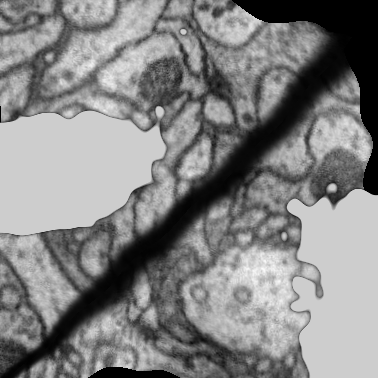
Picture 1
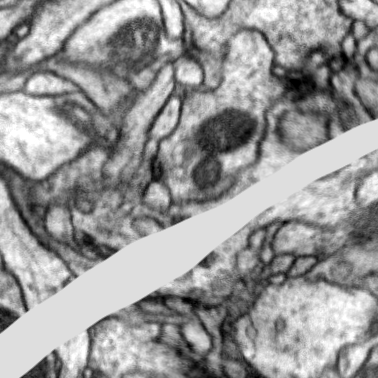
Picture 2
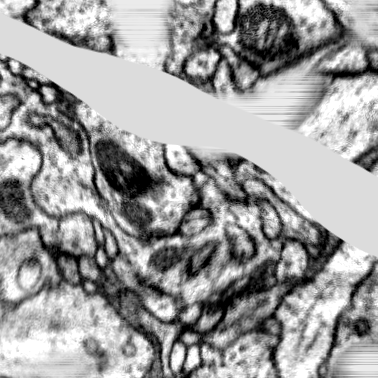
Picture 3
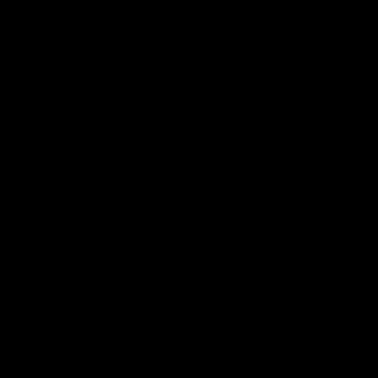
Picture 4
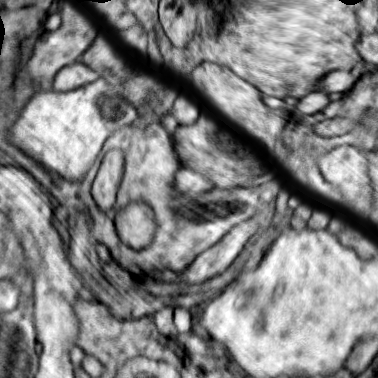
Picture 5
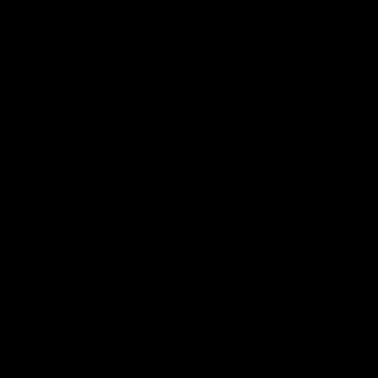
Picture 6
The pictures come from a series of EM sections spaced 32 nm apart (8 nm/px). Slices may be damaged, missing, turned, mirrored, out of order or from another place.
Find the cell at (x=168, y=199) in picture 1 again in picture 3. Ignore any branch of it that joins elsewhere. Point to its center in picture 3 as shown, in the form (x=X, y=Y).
(x=209, y=157)

